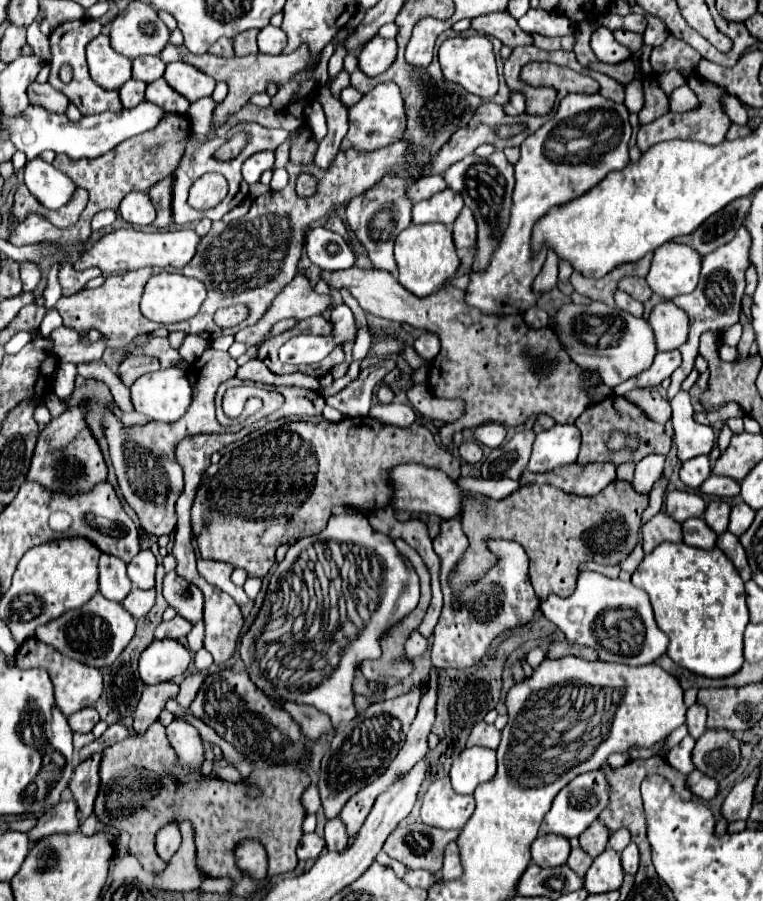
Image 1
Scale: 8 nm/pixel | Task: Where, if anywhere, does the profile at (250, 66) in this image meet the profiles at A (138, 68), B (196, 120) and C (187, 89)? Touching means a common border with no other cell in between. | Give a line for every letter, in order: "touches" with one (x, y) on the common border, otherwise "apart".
A: touches (162, 60)
B: touches (214, 116)
C: touches (196, 67)

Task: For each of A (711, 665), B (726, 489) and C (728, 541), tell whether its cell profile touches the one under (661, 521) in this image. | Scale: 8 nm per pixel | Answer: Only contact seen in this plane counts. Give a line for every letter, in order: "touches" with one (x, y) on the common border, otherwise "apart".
A: touches (662, 542)
B: apart
C: apart

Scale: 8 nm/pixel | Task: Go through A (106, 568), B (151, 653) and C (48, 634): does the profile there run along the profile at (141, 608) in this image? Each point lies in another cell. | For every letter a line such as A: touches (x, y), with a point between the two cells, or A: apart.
A: touches (127, 594)
B: apart
C: touches (127, 611)

